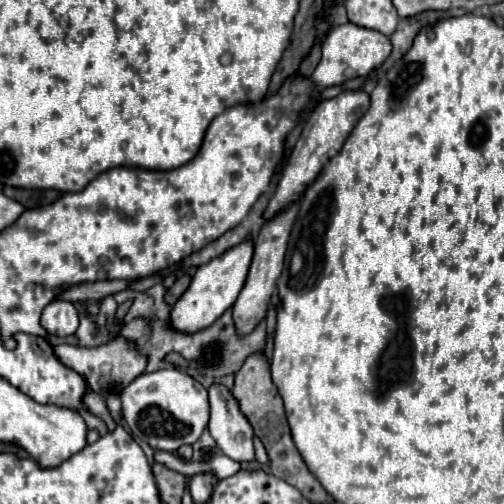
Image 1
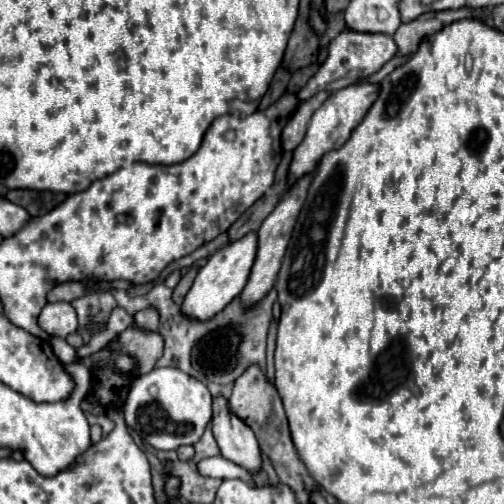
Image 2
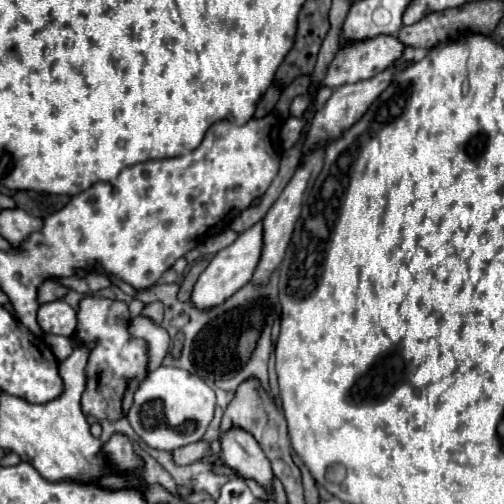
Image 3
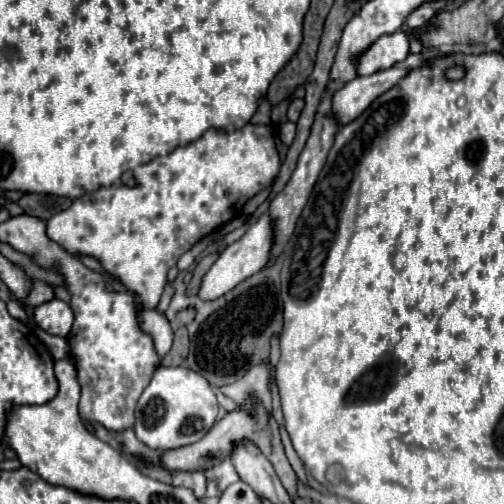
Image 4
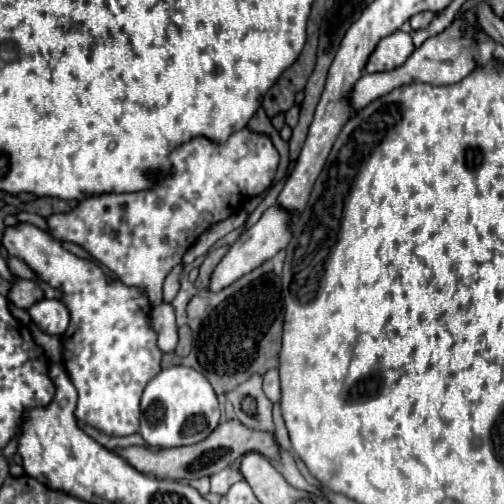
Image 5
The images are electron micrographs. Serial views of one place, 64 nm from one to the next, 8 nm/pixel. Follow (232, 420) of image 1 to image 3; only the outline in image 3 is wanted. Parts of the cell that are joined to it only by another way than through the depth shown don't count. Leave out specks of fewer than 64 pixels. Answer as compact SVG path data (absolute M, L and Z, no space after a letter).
M228 430L222 440L222 458L244 480L256 480L264 490L274 490L270 462L258 442L244 430Z

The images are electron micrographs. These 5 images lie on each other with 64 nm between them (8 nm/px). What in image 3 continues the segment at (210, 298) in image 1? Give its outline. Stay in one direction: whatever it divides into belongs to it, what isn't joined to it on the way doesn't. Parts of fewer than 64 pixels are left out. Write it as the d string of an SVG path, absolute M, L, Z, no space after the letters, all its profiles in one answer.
M262 220L256 222L252 228L248 228L246 232L242 232L238 236L238 240L234 244L230 244L228 248L220 250L208 264L208 268L200 274L194 292L192 292L192 302L200 308L212 308L222 304L226 298L230 298L236 290L240 290L252 276L254 270L260 262L260 254L262 254Z

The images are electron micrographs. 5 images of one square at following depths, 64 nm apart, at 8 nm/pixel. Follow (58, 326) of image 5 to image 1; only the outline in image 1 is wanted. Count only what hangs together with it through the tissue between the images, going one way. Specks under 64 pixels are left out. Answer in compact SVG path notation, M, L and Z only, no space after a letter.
M54 300L44 308L40 324L48 334L70 336L78 328L78 310L72 302Z

